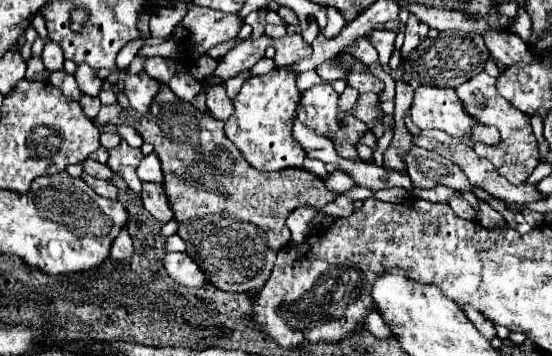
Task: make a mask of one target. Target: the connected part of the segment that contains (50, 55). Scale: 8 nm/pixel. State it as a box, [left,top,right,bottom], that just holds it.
[43,42,65,72]

